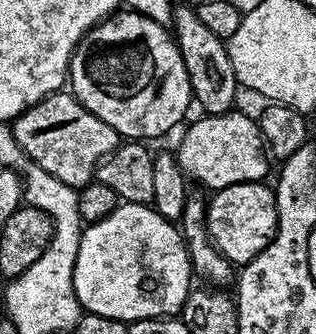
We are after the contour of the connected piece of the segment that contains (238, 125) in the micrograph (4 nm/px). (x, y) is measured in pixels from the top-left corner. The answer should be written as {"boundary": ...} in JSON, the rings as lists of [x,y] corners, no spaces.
{"boundary":[[[239,109],[225,111],[223,115],[203,114],[182,135],[178,143],[176,158],[182,171],[191,180],[194,179],[211,192],[224,189],[237,183],[257,183],[265,180],[266,170],[272,164],[271,156],[266,150],[266,142],[257,122],[250,119]]]}

